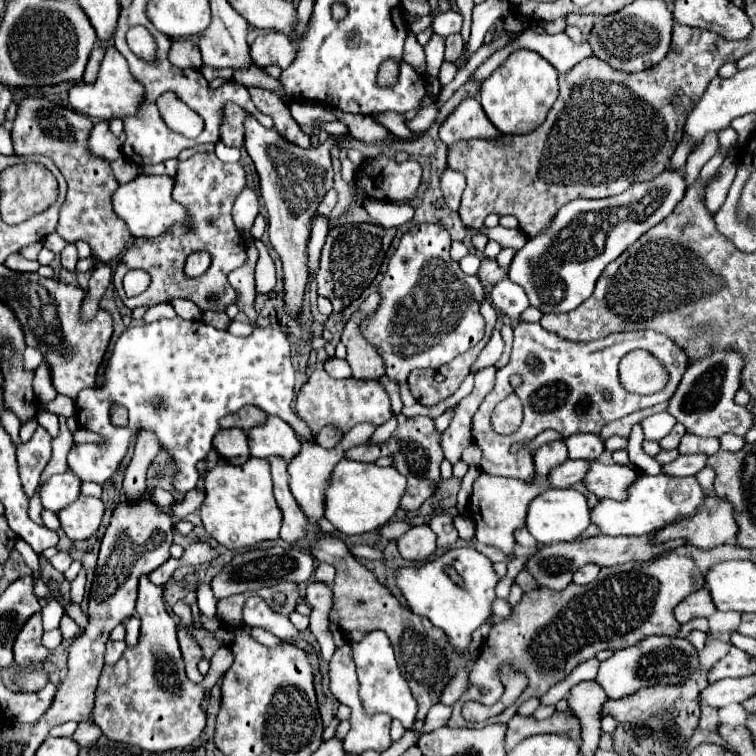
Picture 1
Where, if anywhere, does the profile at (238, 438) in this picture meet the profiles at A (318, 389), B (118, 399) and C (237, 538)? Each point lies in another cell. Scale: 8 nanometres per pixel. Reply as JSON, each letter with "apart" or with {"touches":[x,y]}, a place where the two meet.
{"A":"apart","B":{"touches":[212,439]},"C":{"touches":[235,463]}}

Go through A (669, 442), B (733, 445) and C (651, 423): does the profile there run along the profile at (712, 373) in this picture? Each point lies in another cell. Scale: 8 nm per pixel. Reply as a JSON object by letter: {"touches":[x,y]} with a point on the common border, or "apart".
{"A":{"touches":[682,425]},"B":{"touches":[732,433]},"C":{"touches":[672,415]}}

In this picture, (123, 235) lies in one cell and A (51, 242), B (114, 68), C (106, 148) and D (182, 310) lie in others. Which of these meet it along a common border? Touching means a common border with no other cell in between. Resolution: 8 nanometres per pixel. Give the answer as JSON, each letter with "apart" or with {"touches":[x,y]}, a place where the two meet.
{"A":{"touches":[60,236]},"B":{"touches":[78,112]},"C":{"touches":[89,151]},"D":"apart"}

